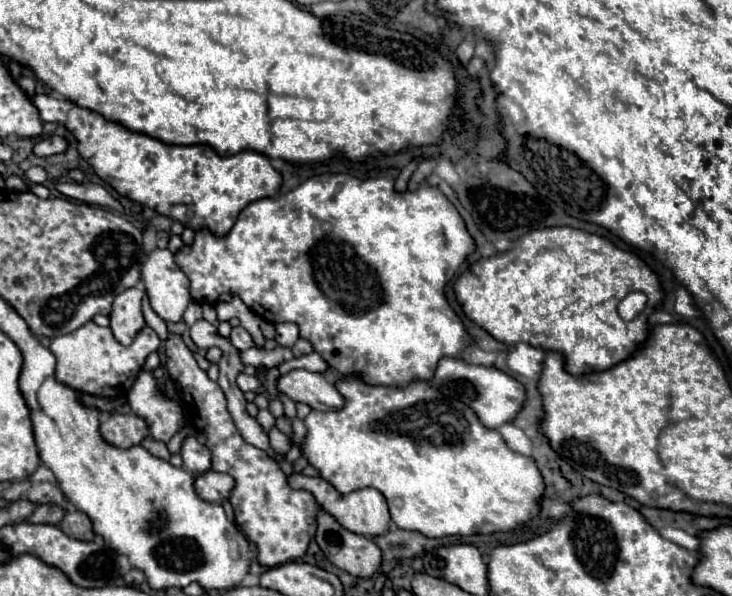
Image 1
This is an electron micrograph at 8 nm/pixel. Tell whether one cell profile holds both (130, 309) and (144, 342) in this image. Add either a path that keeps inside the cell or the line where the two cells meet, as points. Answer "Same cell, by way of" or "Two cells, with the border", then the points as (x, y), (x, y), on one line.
Two cells, with the border (109, 327), (112, 329), (116, 340), (124, 346), (132, 344), (138, 332), (142, 328), (147, 327)

